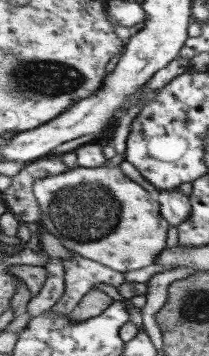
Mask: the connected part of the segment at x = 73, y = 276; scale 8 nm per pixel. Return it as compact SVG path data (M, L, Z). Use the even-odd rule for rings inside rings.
M71 252L69 261L63 261L66 267L65 294L63 298L51 308L57 315L70 315L77 308L85 295L94 290L95 284L109 284L121 286L125 281L125 274L76 252Z

